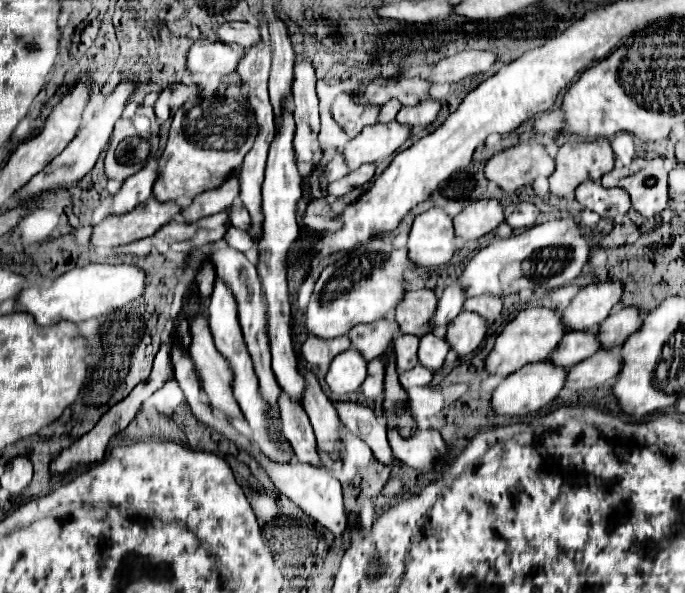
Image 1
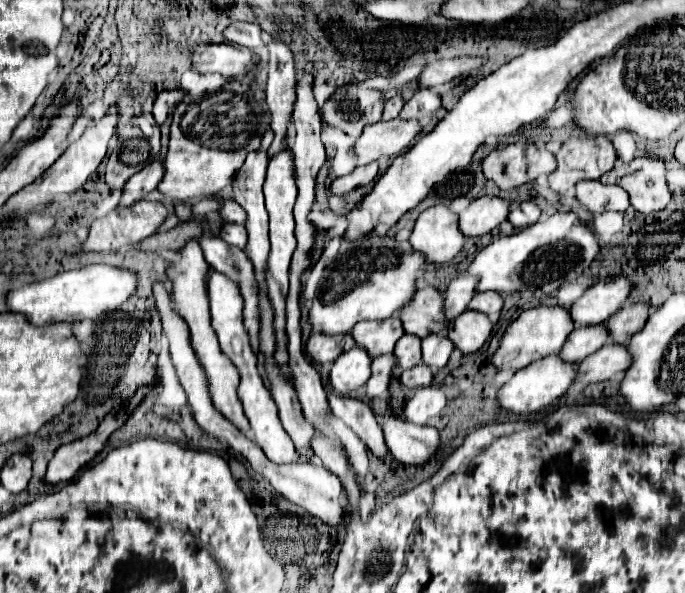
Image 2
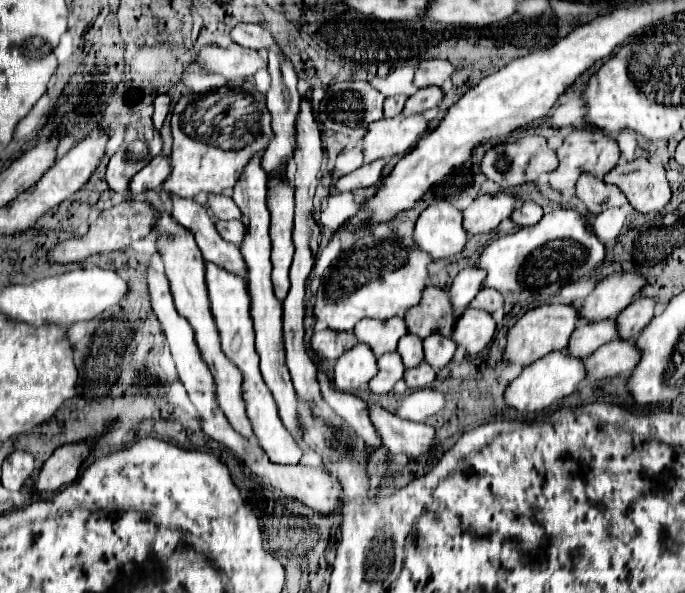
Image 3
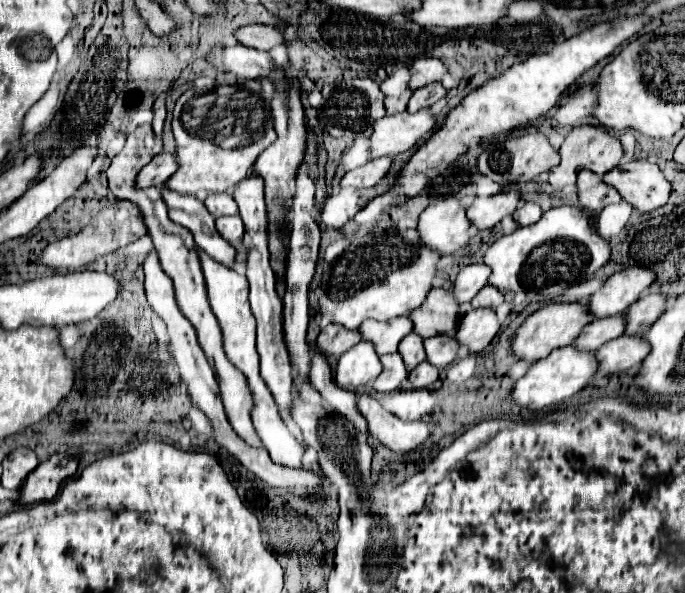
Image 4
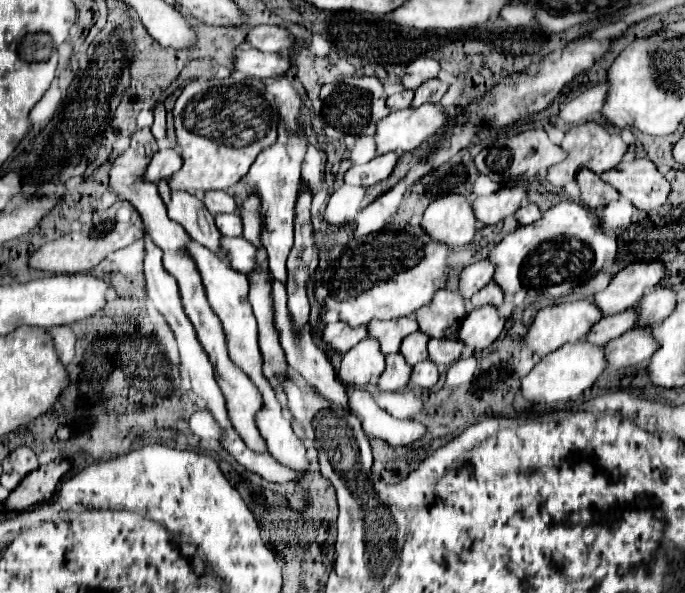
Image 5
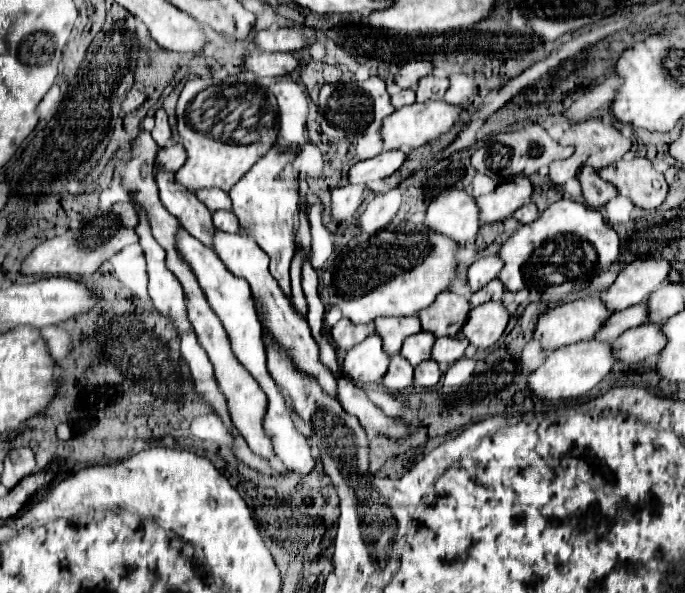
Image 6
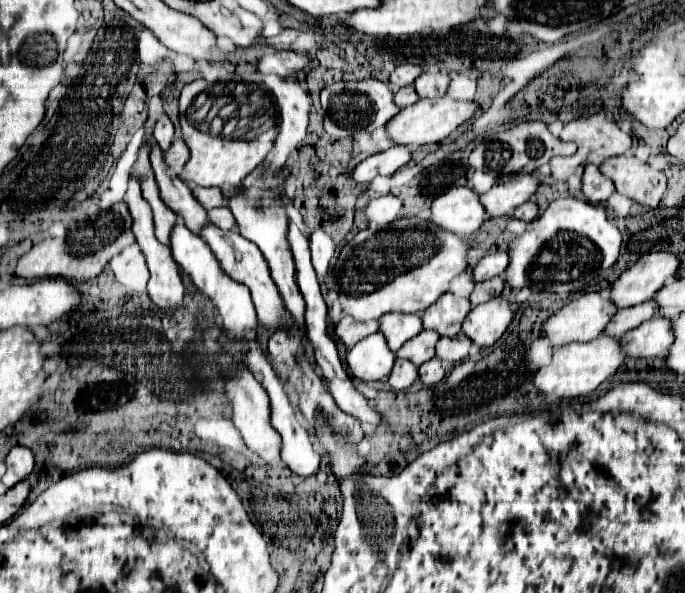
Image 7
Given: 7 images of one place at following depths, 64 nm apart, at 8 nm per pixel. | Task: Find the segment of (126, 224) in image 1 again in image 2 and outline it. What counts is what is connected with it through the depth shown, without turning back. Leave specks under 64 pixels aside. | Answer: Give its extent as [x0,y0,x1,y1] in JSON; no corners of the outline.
[82,200,174,252]

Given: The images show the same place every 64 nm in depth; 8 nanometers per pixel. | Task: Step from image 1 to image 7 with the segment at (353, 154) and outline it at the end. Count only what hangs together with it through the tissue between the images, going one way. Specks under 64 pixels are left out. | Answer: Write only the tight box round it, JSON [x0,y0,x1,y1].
[386,96,478,146]

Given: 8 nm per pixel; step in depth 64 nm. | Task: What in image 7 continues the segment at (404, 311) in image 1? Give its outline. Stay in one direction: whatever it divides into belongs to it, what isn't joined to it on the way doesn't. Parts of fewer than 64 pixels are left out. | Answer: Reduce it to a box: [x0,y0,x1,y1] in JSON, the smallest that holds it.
[420,292,470,336]

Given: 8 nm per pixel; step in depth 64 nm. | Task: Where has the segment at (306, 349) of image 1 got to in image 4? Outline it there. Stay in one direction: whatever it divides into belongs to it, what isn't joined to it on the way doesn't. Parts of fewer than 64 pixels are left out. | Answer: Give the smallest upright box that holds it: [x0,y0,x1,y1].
[316,324,360,358]

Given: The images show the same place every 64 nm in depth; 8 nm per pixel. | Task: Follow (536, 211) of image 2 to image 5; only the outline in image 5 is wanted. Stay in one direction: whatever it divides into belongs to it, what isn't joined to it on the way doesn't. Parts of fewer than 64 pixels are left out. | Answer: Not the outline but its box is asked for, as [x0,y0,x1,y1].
[514,204,542,226]

